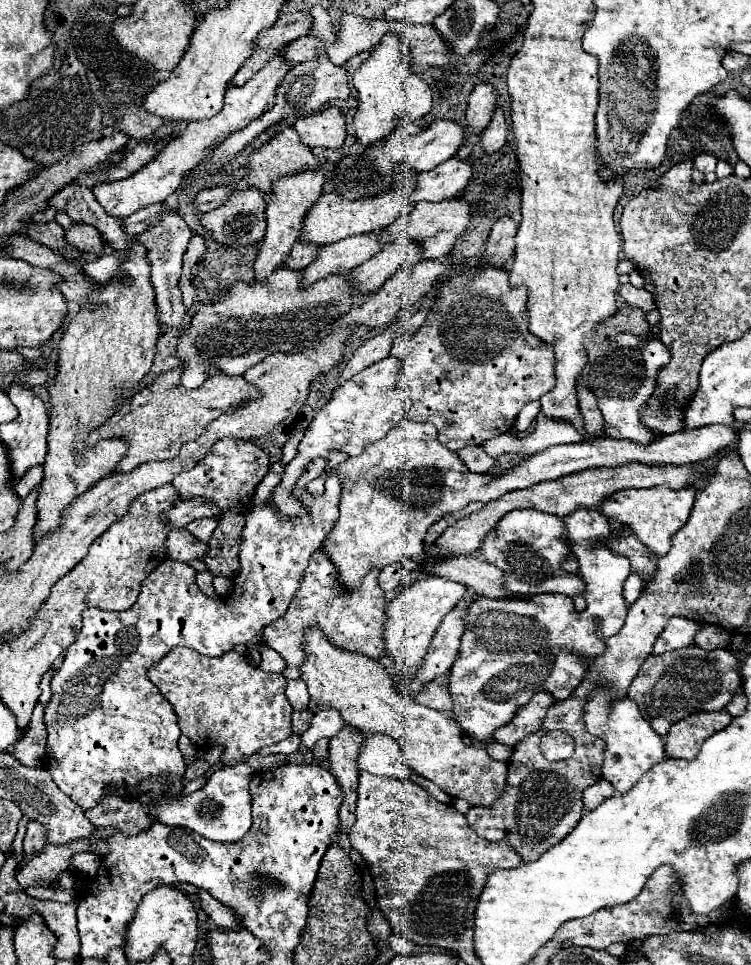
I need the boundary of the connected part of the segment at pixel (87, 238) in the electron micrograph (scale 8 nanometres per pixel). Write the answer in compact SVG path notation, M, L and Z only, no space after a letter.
M73 224L73 228L65 230L65 240L71 248L81 250L81 252L97 254L103 250L99 230L89 224Z

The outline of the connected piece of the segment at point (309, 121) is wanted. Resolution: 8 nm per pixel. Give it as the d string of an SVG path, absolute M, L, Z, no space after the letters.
M325 108L293 124L301 142L309 148L339 148L345 140L345 116L339 108Z

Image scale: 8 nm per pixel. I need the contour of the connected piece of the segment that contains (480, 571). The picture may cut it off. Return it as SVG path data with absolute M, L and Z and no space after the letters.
M457 556L445 562L441 560L427 562L425 566L431 574L465 584L467 588L475 590L479 596L523 598L523 594L511 594L505 590L505 576L497 566L489 562L481 562L475 556Z

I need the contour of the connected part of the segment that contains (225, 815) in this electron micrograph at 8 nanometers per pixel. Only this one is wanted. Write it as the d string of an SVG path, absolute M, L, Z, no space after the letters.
M245 762L235 766L223 766L215 770L207 778L207 784L197 792L185 794L181 798L169 798L167 794L151 798L147 806L149 816L155 822L161 822L169 828L183 826L215 842L237 842L251 828L251 794L249 794L251 776L253 768Z

